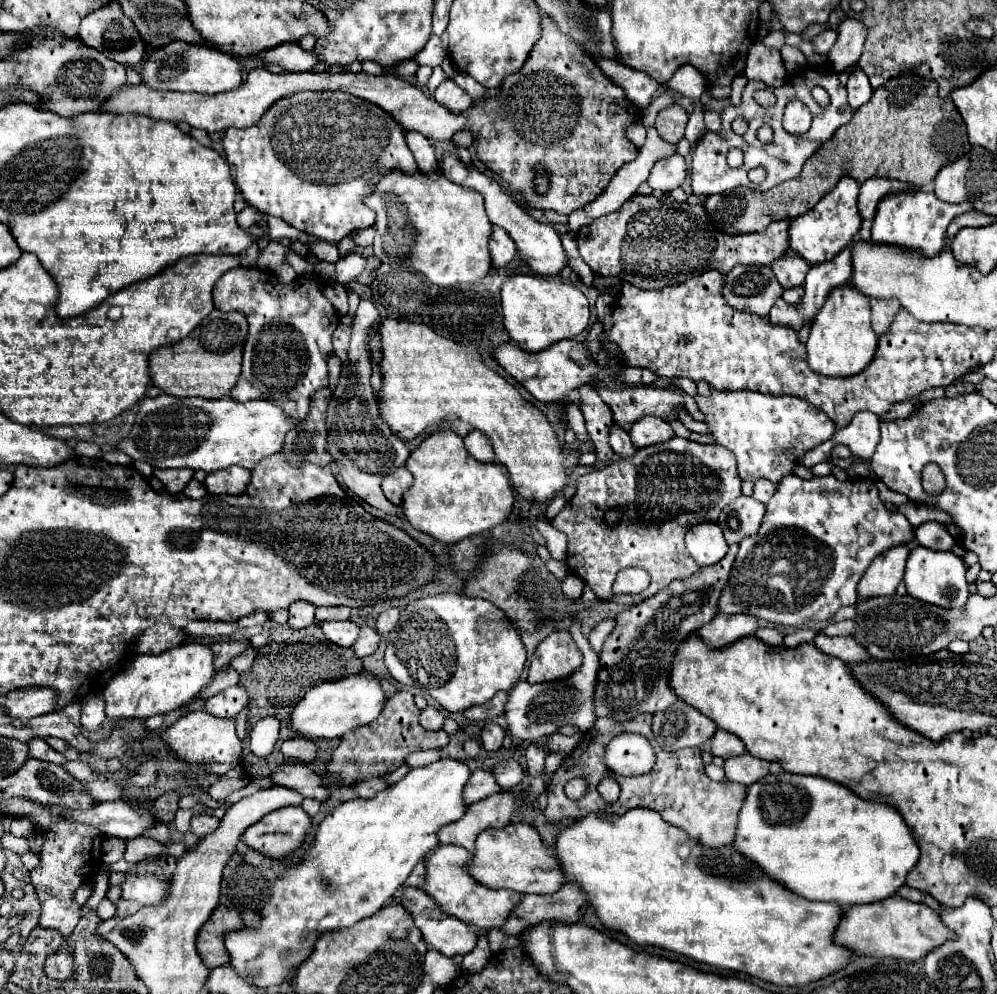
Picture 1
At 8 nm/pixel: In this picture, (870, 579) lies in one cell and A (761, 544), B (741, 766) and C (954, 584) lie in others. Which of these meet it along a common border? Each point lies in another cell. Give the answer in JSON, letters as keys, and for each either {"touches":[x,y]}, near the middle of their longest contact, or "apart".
{"A":{"touches":[871,562]},"B":"apart","C":{"touches":[905,563]}}

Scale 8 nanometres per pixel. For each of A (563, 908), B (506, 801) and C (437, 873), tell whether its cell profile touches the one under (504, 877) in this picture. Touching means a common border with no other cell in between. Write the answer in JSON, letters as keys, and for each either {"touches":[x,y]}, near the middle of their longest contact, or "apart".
{"A":{"touches":[544,893]},"B":{"touches":[485,829]},"C":{"touches":[482,883]}}

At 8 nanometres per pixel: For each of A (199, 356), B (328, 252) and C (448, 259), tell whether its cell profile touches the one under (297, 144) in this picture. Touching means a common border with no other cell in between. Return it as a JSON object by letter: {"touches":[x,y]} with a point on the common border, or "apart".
{"A":"apart","B":{"touches":[326,241]},"C":{"touches":[375,188]}}

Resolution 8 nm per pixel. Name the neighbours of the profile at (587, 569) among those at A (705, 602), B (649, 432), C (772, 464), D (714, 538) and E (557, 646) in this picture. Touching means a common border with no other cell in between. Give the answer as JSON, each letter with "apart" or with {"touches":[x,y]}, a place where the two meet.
{"A":{"touches":[663,589]},"B":{"touches":[655,443]},"C":{"touches":[732,456]},"D":{"touches":[687,548]},"E":"apart"}

